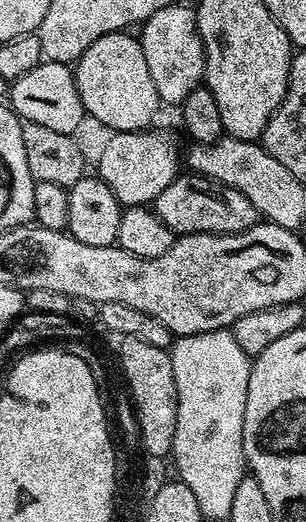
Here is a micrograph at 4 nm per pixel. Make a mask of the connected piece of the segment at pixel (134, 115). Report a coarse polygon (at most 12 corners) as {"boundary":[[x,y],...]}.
{"boundary":[[138,37],[93,40],[73,66],[84,111],[121,134],[161,109]]}

